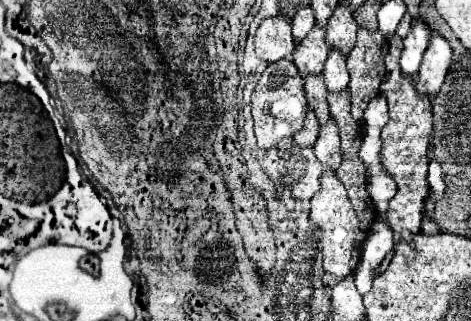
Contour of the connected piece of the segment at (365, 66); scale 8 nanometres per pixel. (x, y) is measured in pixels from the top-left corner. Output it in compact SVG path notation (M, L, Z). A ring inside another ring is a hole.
M366 28L358 30L356 46L352 48L346 64L350 72L348 90L352 94L352 118L362 124L364 110L372 98L380 94L380 84L384 82L386 68L384 56L388 54L388 42L382 34L368 32Z

